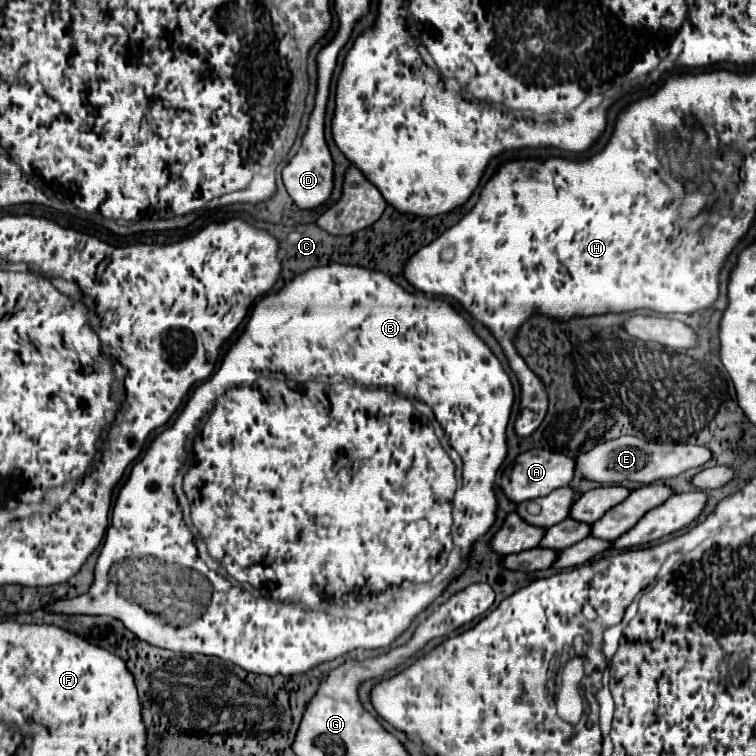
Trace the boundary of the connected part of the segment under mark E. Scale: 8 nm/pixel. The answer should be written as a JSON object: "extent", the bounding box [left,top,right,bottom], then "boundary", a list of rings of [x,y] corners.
{"extent":[576,436,710,486],"boundary":[[[620,436],[614,440],[606,440],[596,444],[592,450],[576,456],[576,474],[586,480],[598,482],[600,486],[614,486],[626,480],[638,484],[652,484],[662,478],[678,476],[690,468],[704,466],[710,460],[710,452],[704,446],[690,446],[690,444],[656,444],[646,442],[636,436]]]}

